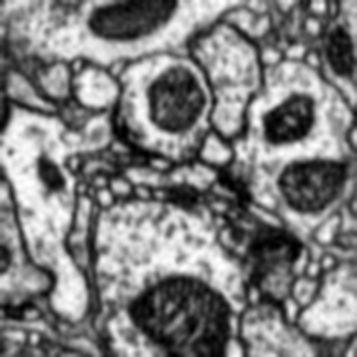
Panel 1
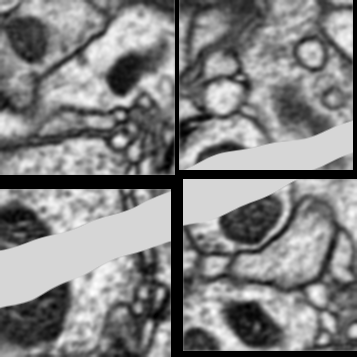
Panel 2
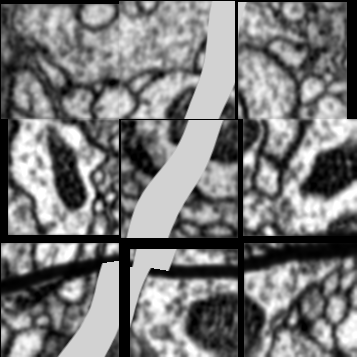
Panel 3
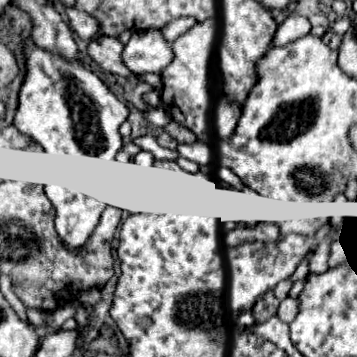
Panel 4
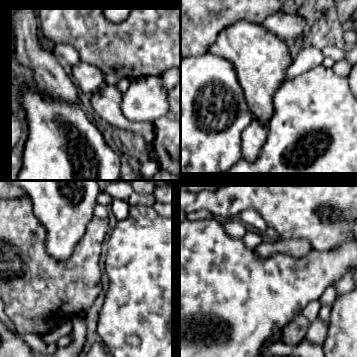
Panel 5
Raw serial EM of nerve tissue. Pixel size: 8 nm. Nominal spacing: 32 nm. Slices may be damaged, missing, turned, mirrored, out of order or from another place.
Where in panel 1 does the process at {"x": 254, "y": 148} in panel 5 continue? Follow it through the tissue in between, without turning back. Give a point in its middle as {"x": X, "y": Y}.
{"x": 215, "y": 151}

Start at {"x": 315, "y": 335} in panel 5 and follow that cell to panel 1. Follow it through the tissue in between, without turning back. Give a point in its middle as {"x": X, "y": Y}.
{"x": 304, "y": 290}

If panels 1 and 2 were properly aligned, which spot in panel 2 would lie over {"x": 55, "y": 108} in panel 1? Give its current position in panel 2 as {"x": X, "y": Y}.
{"x": 192, "y": 64}

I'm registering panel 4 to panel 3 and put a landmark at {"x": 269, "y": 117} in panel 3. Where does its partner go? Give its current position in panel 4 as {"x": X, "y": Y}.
{"x": 244, "y": 60}

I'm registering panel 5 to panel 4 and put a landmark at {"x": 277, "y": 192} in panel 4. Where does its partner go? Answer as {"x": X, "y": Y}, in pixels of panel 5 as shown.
{"x": 301, "y": 230}

